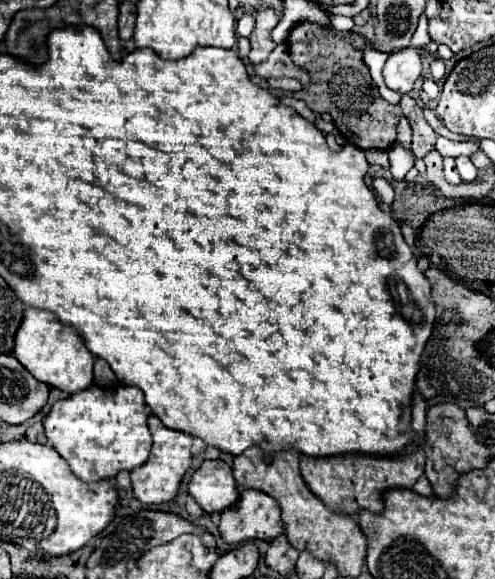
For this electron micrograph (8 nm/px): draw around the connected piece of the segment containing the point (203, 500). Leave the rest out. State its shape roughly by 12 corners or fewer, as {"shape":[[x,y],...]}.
{"shape":[[204,460],[188,492],[208,514],[240,496],[224,460]]}

